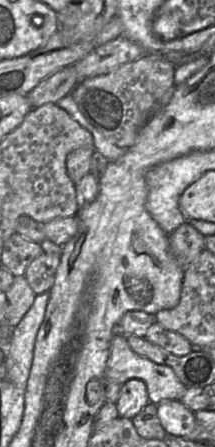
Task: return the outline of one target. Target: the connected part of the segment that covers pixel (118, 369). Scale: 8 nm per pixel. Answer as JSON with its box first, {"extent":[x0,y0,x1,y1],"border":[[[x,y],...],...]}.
{"extent":[105,333,186,404],"border":[[[121,333],[113,336],[110,355],[106,363],[105,377],[107,381],[115,381],[123,385],[130,379],[140,379],[146,384],[149,402],[159,404],[163,400],[181,400],[186,386],[179,380],[171,367],[157,364],[150,359],[136,354],[129,346],[127,338]]]}

